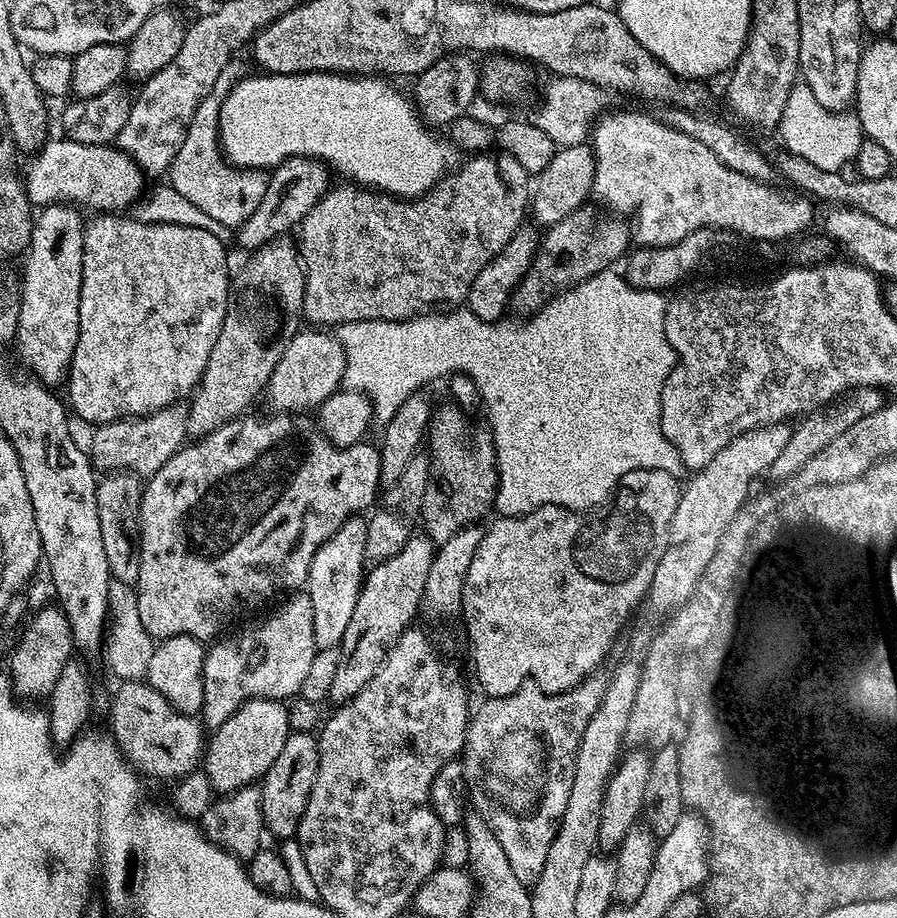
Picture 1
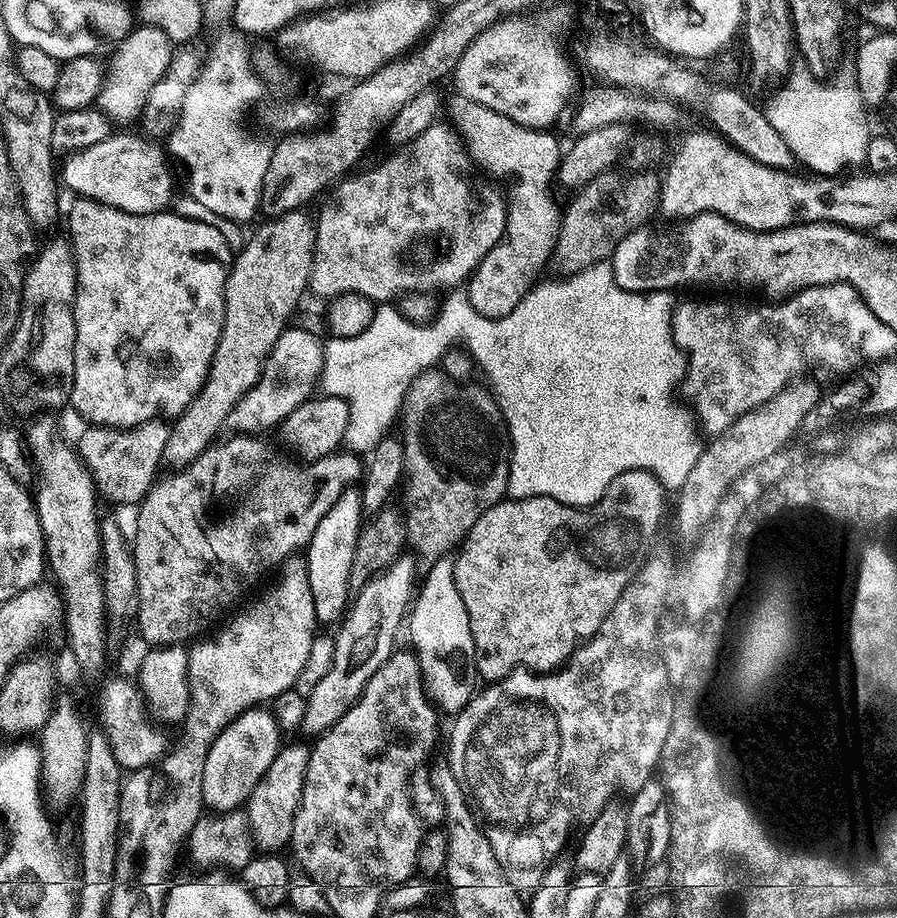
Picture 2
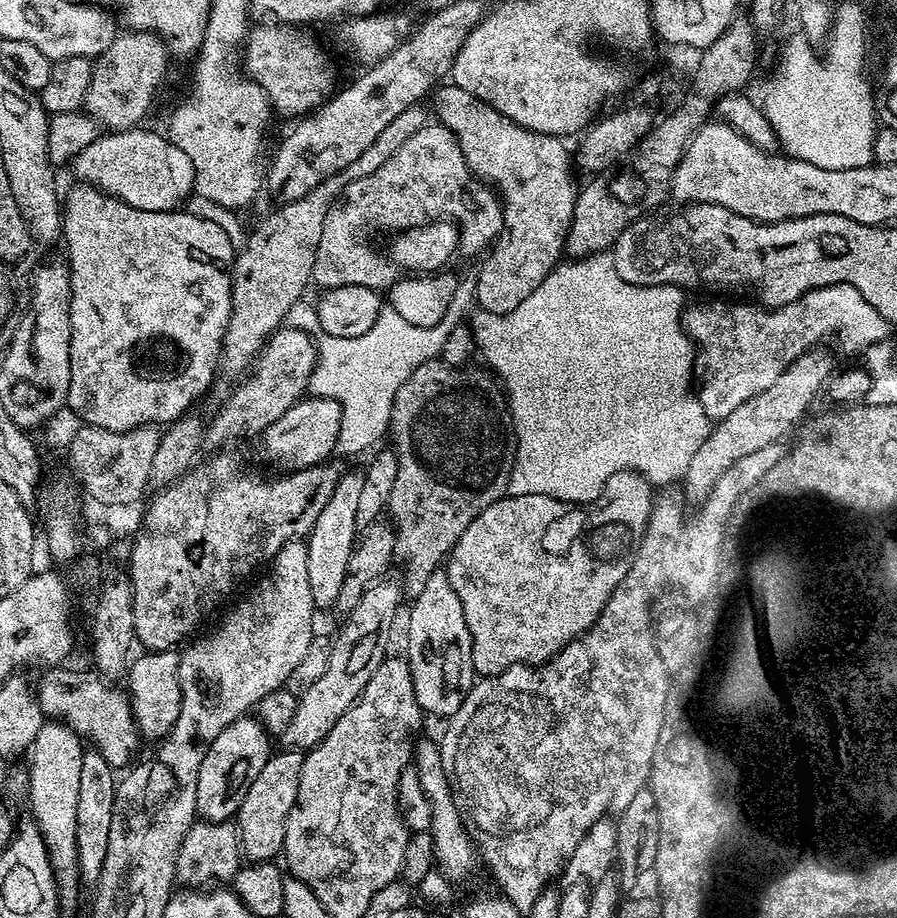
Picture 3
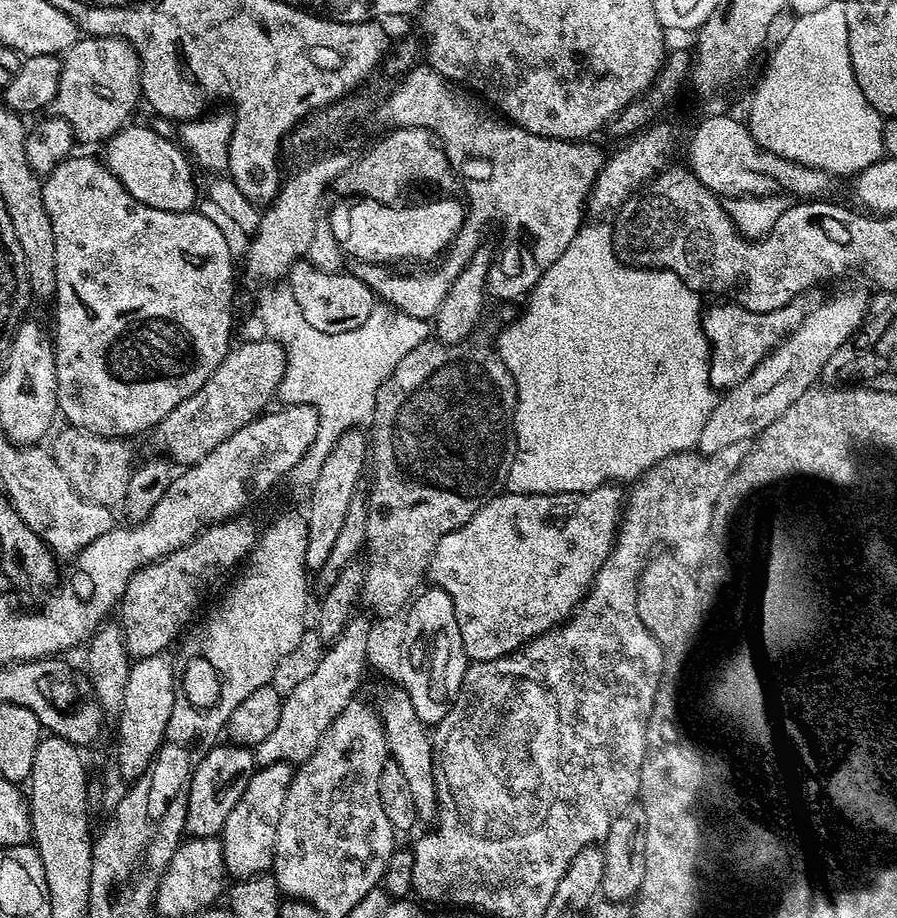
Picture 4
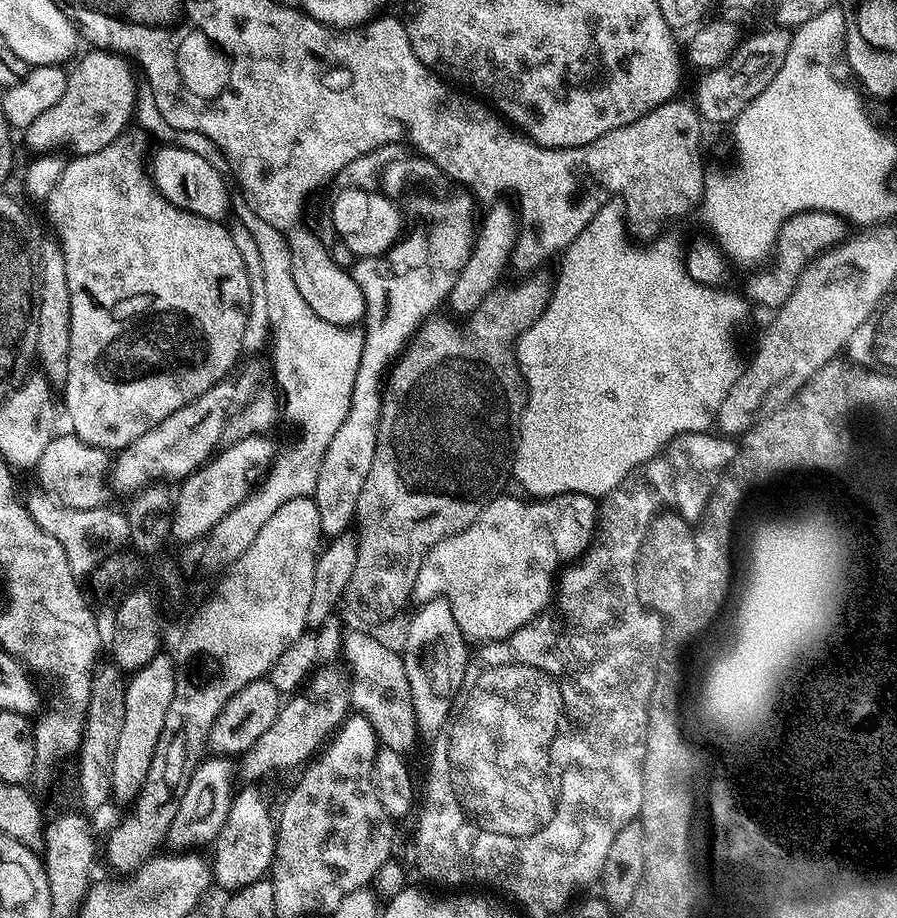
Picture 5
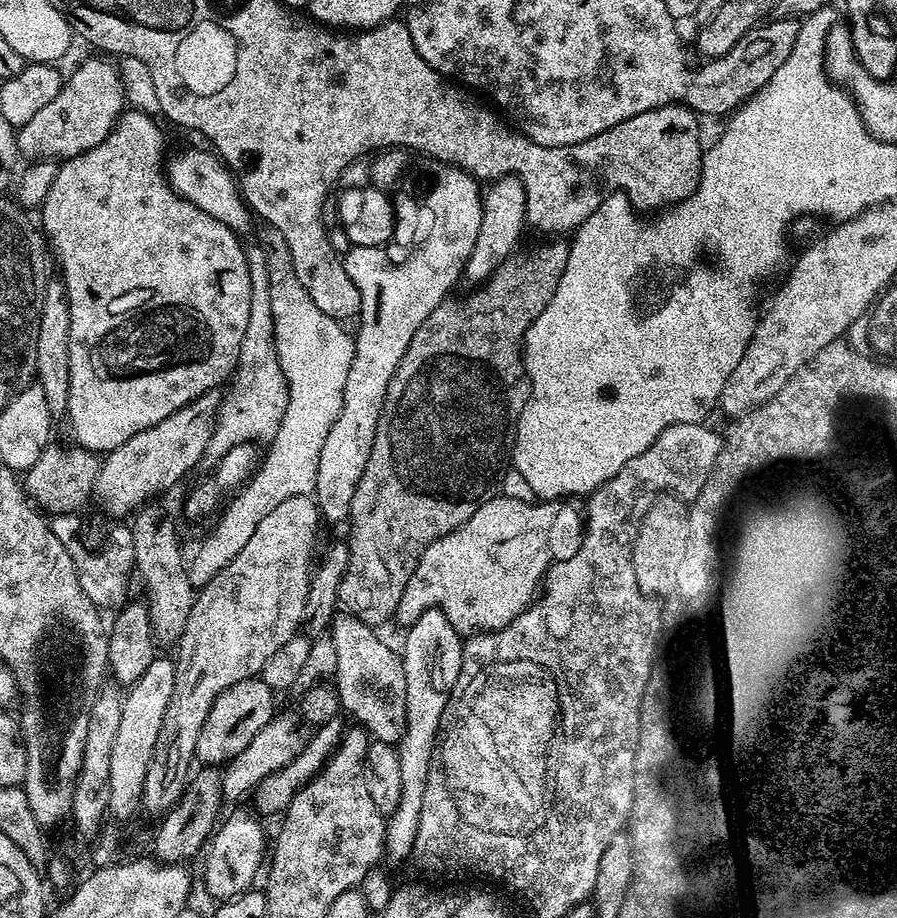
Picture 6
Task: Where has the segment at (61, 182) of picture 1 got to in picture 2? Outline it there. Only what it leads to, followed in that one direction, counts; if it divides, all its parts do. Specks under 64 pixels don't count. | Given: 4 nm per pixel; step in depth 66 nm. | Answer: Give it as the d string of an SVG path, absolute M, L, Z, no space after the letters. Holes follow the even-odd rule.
M111 134L97 145L67 153L63 157L64 169L58 172L63 187L65 184L77 197L96 200L130 214L165 211L174 200L172 172L164 161L165 153L152 145L155 143L137 136Z

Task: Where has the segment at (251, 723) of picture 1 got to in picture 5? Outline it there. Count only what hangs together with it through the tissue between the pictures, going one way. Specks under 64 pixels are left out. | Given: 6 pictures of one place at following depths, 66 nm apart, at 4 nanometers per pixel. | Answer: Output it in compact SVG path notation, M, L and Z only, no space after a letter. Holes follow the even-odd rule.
M220 754L211 758L201 760L190 778L190 786L186 786L186 794L182 794L178 814L174 814L174 822L168 831L166 844L169 849L200 850L203 844L211 845L226 822L226 814L230 814L234 795L232 779L236 776L232 769L233 761Z

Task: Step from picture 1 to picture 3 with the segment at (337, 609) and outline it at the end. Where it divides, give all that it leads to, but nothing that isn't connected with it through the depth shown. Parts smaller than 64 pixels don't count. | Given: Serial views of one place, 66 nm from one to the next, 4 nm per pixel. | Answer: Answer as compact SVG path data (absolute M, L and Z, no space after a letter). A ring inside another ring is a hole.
M363 471L348 472L337 479L334 492L322 506L311 532L306 537L308 546L308 565L310 566L310 594L317 609L331 609L336 603L342 582L346 578L346 566L358 538L356 519L358 518L358 497L364 481Z

